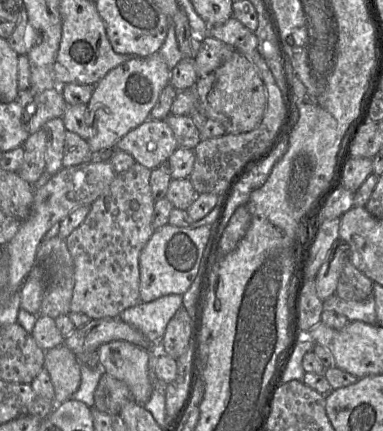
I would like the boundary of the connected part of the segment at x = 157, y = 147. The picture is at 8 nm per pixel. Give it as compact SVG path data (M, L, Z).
M148 118L123 136L113 150L129 153L135 162L152 170L167 162L177 148L174 133L165 120Z

